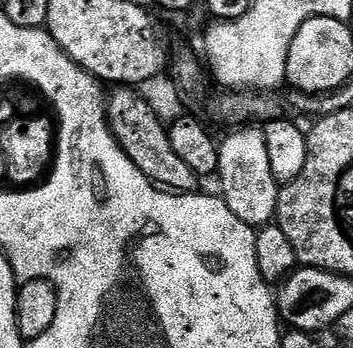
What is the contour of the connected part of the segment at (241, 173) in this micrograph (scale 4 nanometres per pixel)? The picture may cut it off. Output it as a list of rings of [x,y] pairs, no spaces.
[[[244,126],[228,135],[232,136],[219,141],[218,192],[226,206],[234,210],[237,218],[242,218],[242,222],[259,230],[275,221],[281,189],[281,185],[277,184],[274,178],[274,170],[270,170],[266,138],[263,131],[256,126]]]

